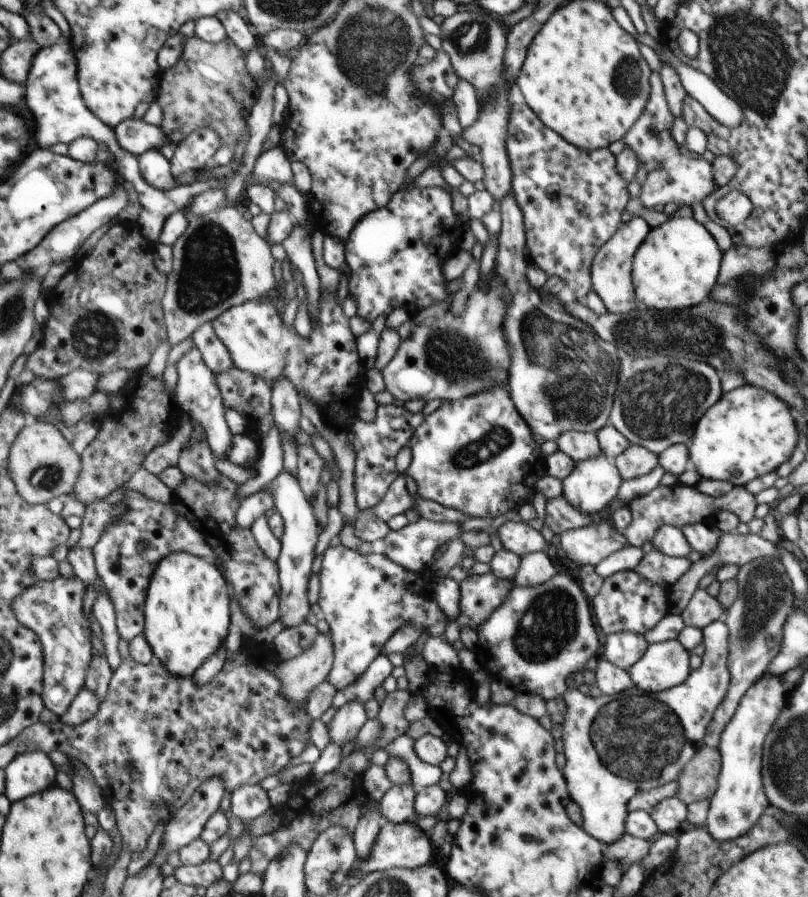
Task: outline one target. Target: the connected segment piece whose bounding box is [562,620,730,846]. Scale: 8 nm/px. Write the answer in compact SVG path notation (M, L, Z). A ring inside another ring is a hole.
M718 620L711 622L708 626L705 626L702 630L703 643L705 646L705 653L703 654L703 663L697 670L690 671L688 678L678 686L665 690L662 693L648 693L644 690L640 690L637 686L632 686L624 692L618 692L618 694L602 694L600 697L594 698L591 695L584 695L579 689L567 689L563 694L563 699L567 704L568 713L565 716L564 729L563 729L563 747L566 757L566 765L563 769L563 775L566 779L567 789L570 800L576 802L581 810L583 818L582 827L598 842L601 842L604 846L612 845L617 841L620 841L625 832L625 820L628 816L629 810L627 807L628 801L640 790L646 790L652 787L659 787L670 781L676 781L680 779L683 772L683 768L692 760L692 757L704 746L704 735L707 733L708 724L712 720L716 707L724 700L726 696L729 682L730 673L727 667L728 660L728 637L729 630L725 625L724 620Z

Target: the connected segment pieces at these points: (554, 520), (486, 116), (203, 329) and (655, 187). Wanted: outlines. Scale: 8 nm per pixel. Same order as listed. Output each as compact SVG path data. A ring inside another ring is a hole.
M564 497L547 501L545 523L553 530L554 534L562 534L564 531L585 527L602 520L603 514L582 514L573 507Z
M460 10L446 17L441 24L442 50L450 57L460 79L468 81L477 92L480 114L476 122L462 131L462 137L481 150L484 178L482 182L495 198L496 208L501 198L511 190L512 171L507 153L509 114L511 113L510 88L503 75L504 55L507 48L508 29L496 16L484 10Z
M204 323L191 333L196 348L202 355L206 366L218 374L234 367L228 349L224 343L215 335L212 323Z
M692 155L688 158L684 156L680 164L676 167L658 169L650 171L647 179L641 188L640 202L644 208L653 209L656 204L668 203L678 204L678 206L691 206L693 202L703 202L718 188L713 175L713 163L708 162L703 156Z

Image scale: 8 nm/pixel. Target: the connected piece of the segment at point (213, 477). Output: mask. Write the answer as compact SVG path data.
M204 438L189 441L180 453L177 467L185 477L192 477L203 483L215 483L220 476L214 467L215 461L215 454Z

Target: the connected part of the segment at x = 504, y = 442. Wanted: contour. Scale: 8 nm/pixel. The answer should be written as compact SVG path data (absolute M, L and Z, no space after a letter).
M497 384L471 397L443 401L437 410L426 415L408 444L411 448L411 463L407 472L416 482L417 495L423 499L461 510L469 517L494 519L528 502L528 496L538 491L537 482L547 475L546 457L532 438L532 433L514 406L507 387Z

